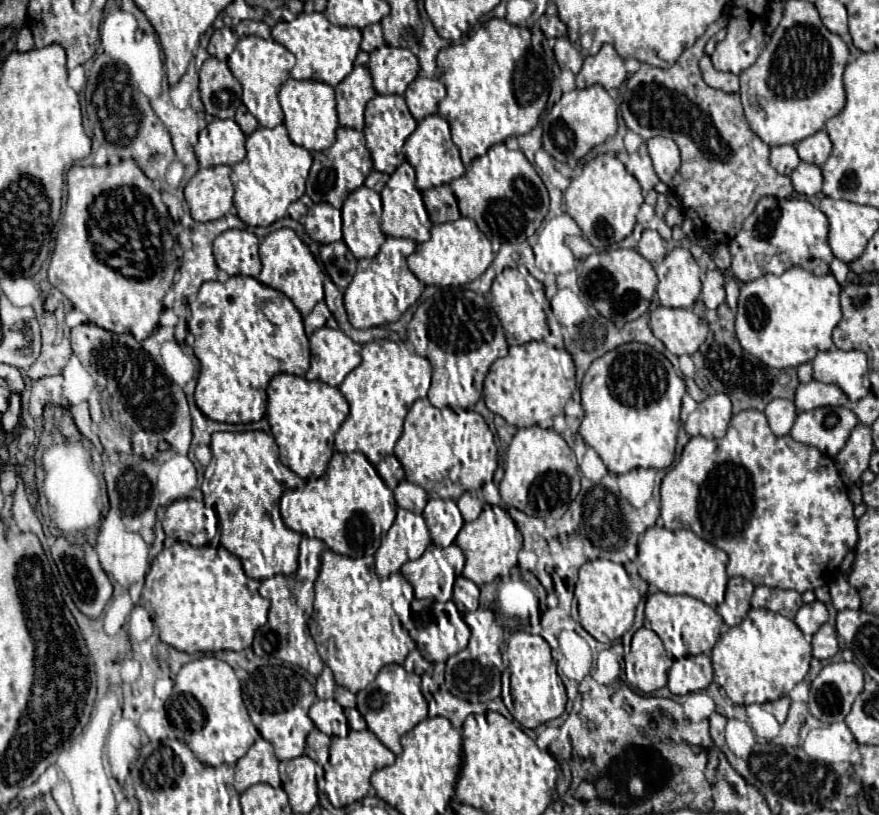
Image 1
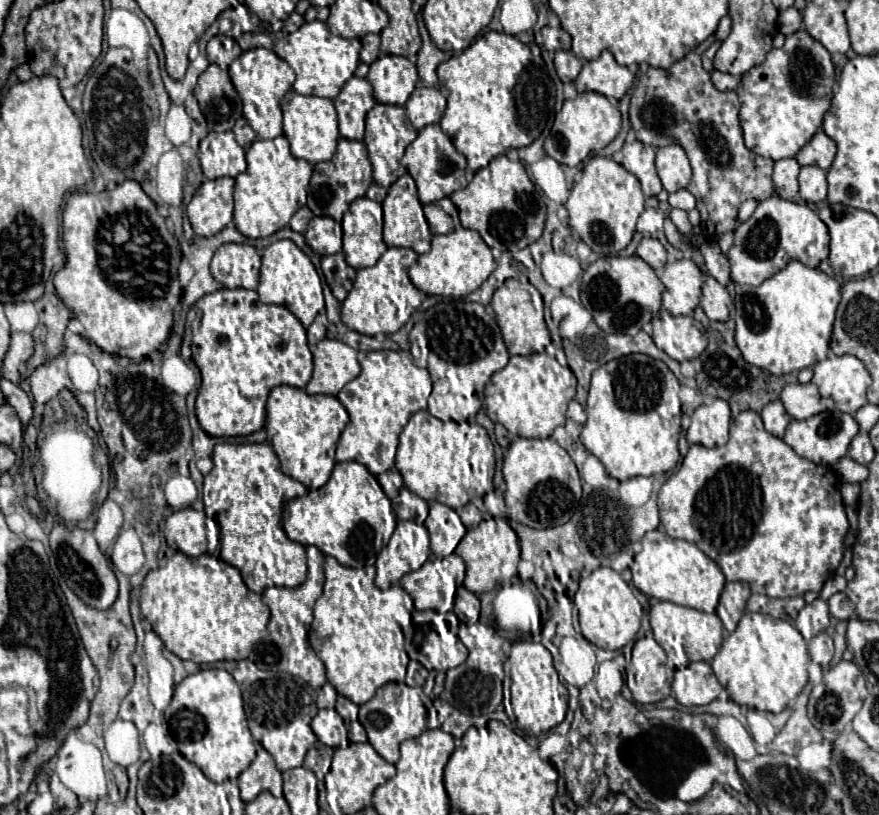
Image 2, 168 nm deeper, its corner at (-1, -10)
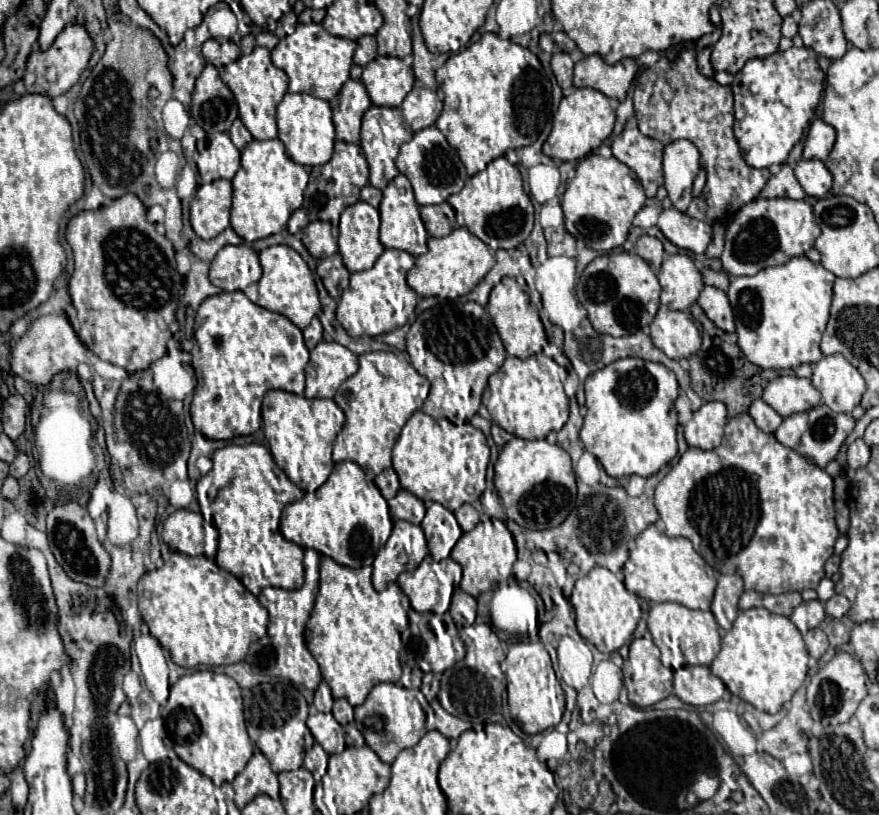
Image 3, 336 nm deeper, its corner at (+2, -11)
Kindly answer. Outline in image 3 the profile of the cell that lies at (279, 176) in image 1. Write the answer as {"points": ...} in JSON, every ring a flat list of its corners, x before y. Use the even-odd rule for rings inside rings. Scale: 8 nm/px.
{"points":[[279,139,251,141,241,151,241,167,233,177,233,207,231,227,247,243,279,233,287,227,293,211,303,203,303,191,307,187,309,173,303,165,295,163]]}

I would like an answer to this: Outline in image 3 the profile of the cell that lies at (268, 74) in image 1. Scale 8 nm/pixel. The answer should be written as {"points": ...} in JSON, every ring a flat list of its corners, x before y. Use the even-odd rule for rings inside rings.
{"points":[[255,47,253,53,239,57,235,63,217,68,219,79,233,91,235,101,239,105,239,118,245,127,251,131,251,135,259,141,275,139,277,137,277,121,275,121,275,109,281,103,283,95,287,93,287,75,285,71,277,69,271,61,269,49,265,47]]}

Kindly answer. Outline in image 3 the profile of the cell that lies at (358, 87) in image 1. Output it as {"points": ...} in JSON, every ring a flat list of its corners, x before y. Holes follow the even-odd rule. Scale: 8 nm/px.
{"points":[[349,79,329,103,333,109,333,125,337,139,357,145,361,131,361,117,371,107,371,99,363,83]]}

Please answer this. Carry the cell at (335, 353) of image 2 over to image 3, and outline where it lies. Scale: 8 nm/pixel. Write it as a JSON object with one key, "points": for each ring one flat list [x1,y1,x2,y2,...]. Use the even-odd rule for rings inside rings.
{"points":[[321,341,311,351,309,365,305,367,305,397,333,397,339,385,353,373,357,373,357,355,335,341]]}

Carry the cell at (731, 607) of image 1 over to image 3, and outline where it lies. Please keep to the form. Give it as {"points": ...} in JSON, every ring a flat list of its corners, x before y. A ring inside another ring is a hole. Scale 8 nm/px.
{"points":[[719,575,715,599,711,603,711,611,715,615,715,621,729,631,735,617,737,617,737,601,743,593,743,581,737,575]]}

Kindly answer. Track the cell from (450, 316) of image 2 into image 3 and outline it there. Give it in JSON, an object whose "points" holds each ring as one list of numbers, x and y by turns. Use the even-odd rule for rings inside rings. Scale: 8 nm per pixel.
{"points":[[473,301,439,303,415,319,407,333,406,345,411,365,430,382,422,410,435,419,447,417,455,425,469,423,481,405,481,393,487,385,487,377,495,373,505,359,503,343,483,307]]}

